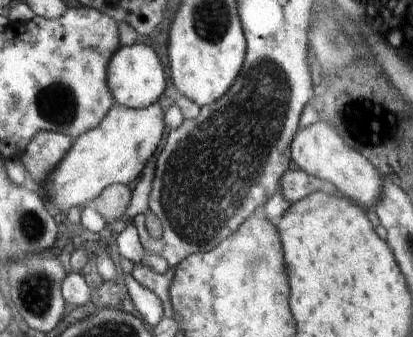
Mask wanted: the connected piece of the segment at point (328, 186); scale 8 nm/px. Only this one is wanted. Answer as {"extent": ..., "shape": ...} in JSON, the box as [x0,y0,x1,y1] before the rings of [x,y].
{"extent":[278,167,344,203],"shape":[[[294,167],[284,172],[284,176],[280,178],[280,184],[278,184],[278,190],[291,203],[298,202],[314,192],[344,196],[344,194],[340,194],[340,190],[336,190],[336,186],[331,182],[320,180],[320,178]]]}

